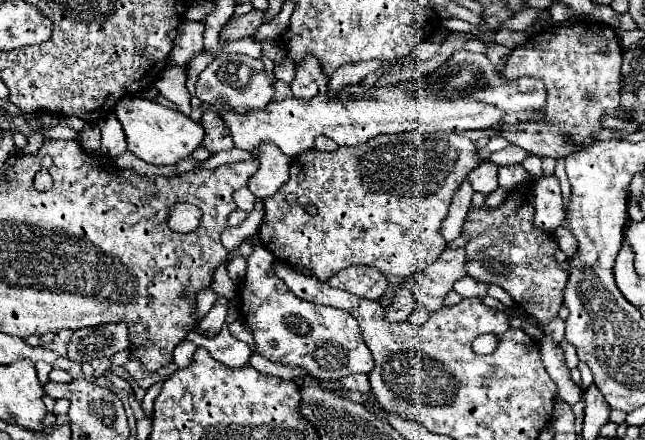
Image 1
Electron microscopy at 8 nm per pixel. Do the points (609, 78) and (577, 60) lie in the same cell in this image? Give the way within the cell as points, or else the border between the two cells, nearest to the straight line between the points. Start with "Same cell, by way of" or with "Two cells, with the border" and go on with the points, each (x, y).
Same cell, by way of (597, 59)

